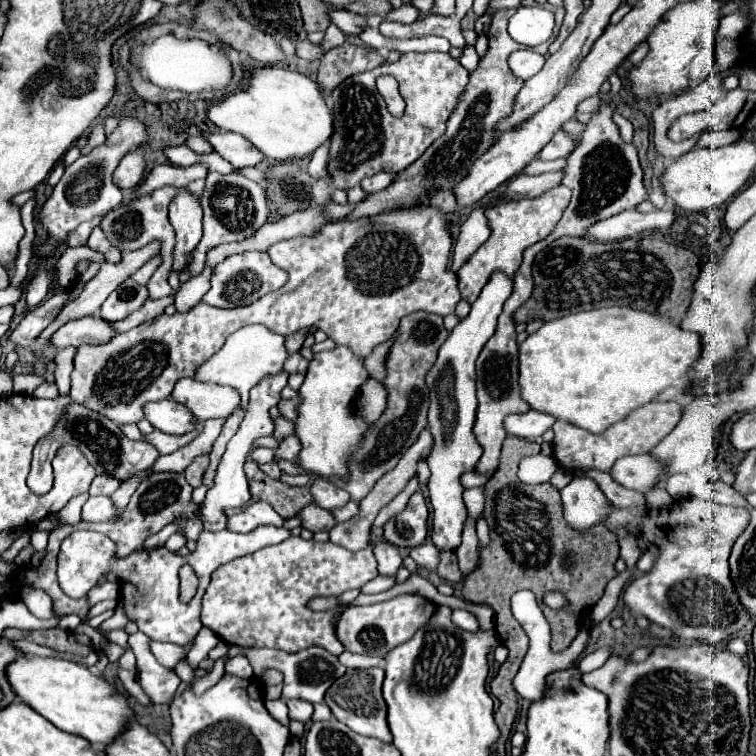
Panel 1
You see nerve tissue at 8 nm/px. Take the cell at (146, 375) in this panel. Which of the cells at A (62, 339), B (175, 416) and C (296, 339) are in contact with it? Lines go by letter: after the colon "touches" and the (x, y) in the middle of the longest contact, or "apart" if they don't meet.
A: touches (97, 344)
B: touches (151, 401)
C: touches (296, 331)

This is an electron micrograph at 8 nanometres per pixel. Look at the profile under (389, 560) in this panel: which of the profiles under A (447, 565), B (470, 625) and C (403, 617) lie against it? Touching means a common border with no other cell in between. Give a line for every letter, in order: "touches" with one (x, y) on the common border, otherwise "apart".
A: apart
B: apart
C: apart

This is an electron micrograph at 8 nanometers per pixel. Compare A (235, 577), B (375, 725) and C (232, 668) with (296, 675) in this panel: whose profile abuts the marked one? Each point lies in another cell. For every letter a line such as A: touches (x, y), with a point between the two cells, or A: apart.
A: touches (296, 651)
B: touches (331, 685)
C: touches (250, 664)

